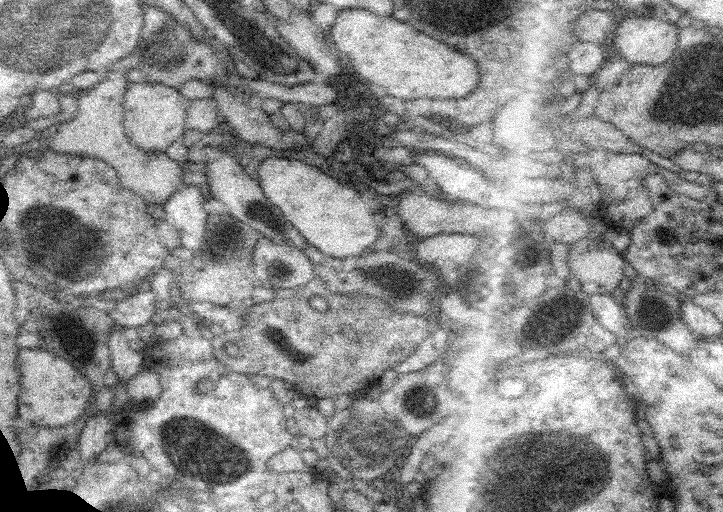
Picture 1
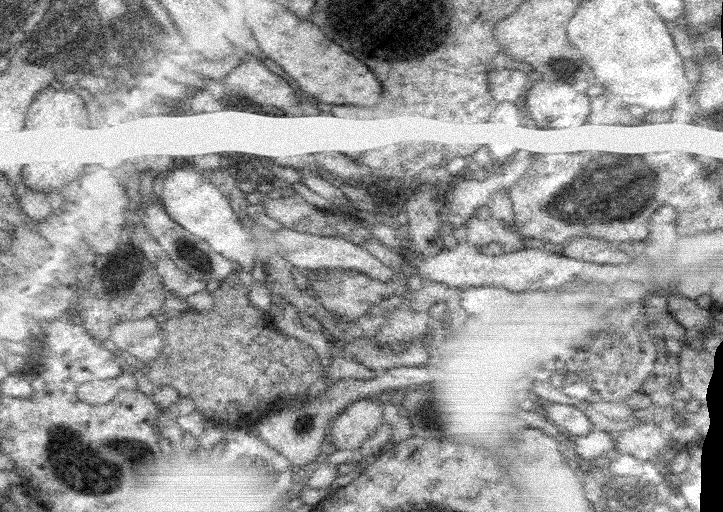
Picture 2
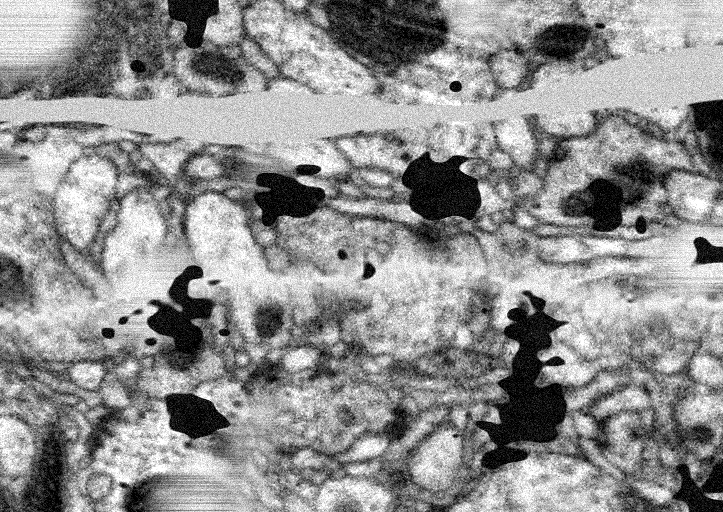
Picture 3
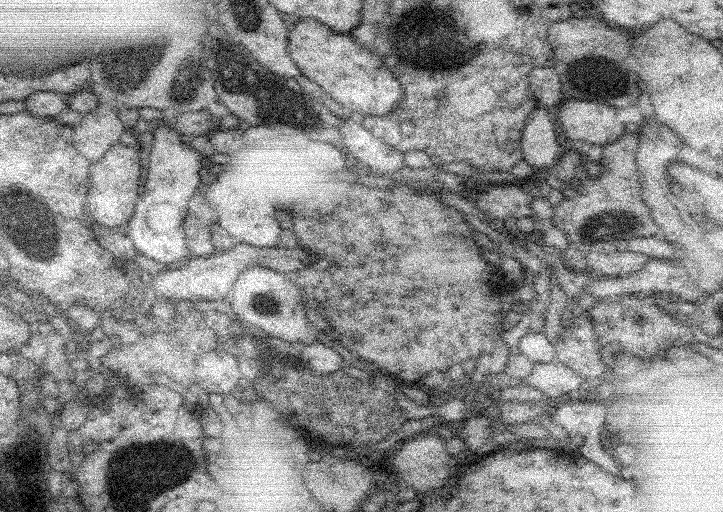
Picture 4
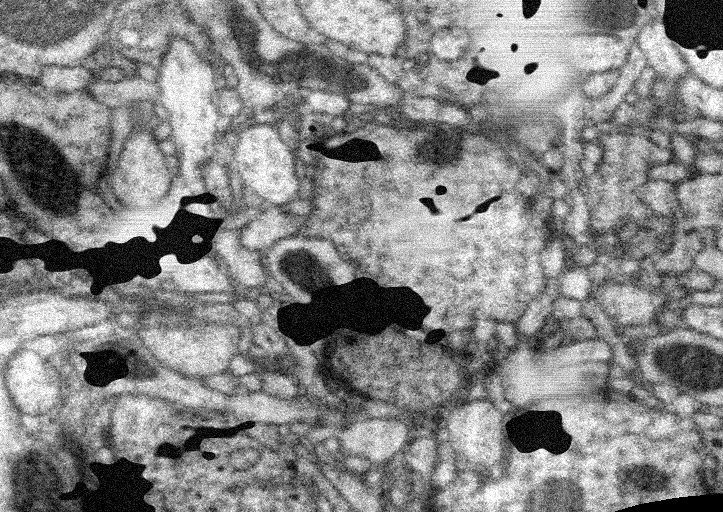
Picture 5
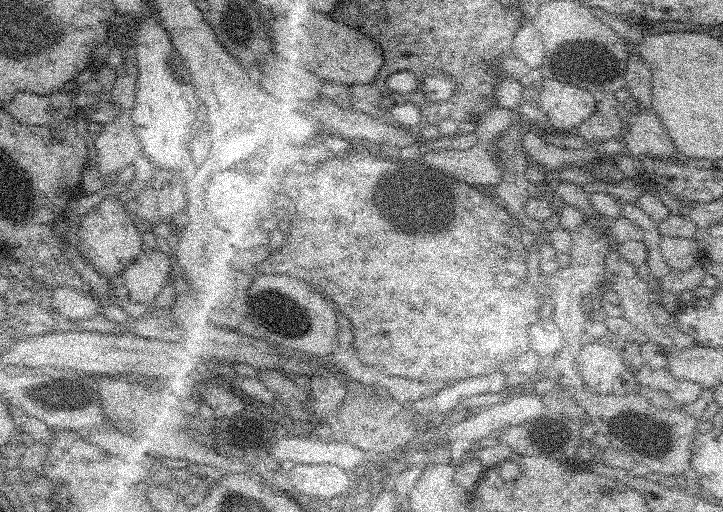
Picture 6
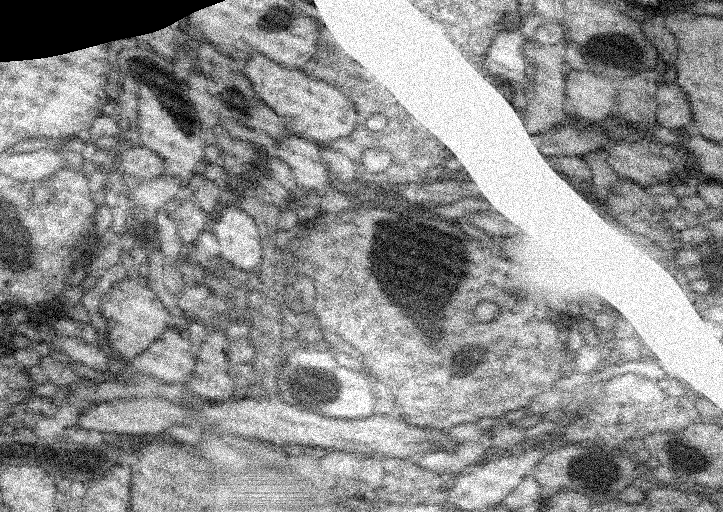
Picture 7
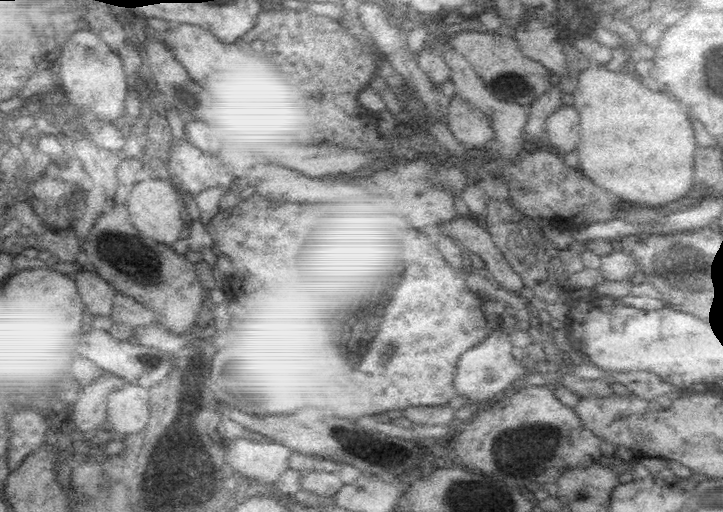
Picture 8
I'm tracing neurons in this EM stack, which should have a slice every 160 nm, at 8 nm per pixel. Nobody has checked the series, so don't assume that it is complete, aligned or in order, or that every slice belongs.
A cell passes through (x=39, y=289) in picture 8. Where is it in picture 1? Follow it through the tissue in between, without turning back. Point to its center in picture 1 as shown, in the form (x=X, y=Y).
(x=155, y=115)

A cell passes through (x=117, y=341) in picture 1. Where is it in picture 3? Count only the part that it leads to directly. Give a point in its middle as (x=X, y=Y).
(x=88, y=375)

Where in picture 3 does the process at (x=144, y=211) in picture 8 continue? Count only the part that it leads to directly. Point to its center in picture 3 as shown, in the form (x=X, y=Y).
(x=218, y=231)

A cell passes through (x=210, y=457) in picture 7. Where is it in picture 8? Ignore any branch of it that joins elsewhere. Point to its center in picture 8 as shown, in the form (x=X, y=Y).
(x=128, y=413)

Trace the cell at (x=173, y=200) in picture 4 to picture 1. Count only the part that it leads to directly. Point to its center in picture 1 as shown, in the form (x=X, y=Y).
(x=184, y=211)

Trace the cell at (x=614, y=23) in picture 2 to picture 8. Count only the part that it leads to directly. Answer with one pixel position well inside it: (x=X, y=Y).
(x=635, y=143)

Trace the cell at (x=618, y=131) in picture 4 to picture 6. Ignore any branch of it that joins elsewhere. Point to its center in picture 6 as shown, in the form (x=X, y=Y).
(x=567, y=107)

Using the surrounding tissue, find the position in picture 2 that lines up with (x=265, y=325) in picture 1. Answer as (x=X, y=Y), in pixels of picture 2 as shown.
(x=159, y=337)

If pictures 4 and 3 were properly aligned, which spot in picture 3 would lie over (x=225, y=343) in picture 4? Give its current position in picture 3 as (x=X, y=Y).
(x=230, y=378)

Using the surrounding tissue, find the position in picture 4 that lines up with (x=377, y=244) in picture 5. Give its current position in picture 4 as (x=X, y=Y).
(x=344, y=292)

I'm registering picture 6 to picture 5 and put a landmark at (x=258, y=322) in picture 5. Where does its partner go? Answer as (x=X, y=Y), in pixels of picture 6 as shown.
(x=222, y=350)

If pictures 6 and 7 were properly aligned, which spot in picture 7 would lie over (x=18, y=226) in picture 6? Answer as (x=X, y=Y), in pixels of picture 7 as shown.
(x=42, y=295)

